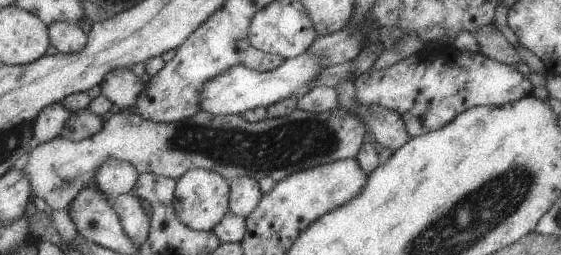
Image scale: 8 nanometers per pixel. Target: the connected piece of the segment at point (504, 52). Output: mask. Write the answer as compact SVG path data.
M491 25L481 27L473 35L478 44L478 52L483 56L505 62L505 64L519 64L523 59L517 53L517 50L503 37L501 32Z

